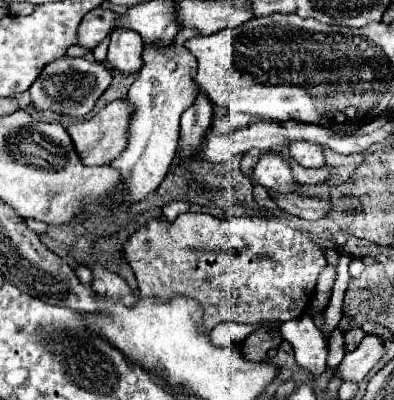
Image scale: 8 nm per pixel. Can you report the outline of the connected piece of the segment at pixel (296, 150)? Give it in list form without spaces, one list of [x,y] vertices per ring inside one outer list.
[[[295,141],[287,145],[289,155],[303,167],[319,169],[323,167],[323,147],[309,143],[309,141]]]

